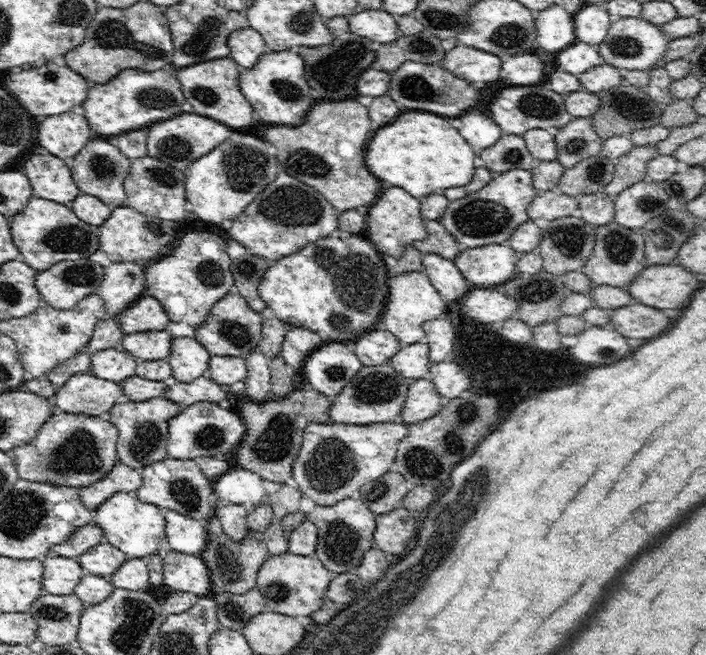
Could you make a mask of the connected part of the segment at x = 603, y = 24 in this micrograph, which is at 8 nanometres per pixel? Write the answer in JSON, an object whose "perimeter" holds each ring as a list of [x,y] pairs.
{"perimeter":[[[584,4],[573,18],[576,38],[592,46],[598,46],[606,38],[612,24],[610,13],[599,4]]]}

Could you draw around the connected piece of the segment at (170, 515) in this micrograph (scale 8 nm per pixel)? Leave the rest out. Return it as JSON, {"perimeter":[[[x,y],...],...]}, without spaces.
{"perimeter":[[[174,510],[165,511],[164,515],[166,542],[171,548],[184,554],[202,556],[209,538],[206,523]]]}

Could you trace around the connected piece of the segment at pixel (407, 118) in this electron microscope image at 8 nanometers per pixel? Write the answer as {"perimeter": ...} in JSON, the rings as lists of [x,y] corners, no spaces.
{"perimeter":[[[406,112],[374,134],[366,150],[366,164],[376,178],[400,186],[422,200],[431,194],[444,195],[447,188],[468,184],[479,165],[477,156],[450,120],[430,112]]]}

